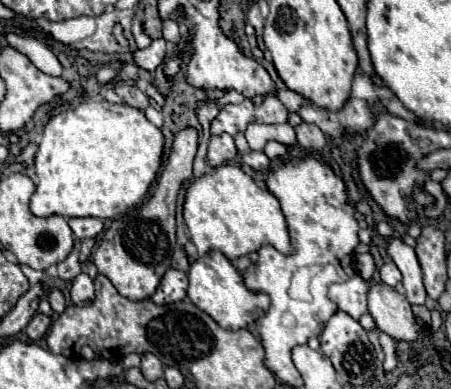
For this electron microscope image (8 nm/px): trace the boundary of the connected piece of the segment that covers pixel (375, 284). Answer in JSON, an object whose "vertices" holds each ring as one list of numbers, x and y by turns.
{"vertices":[[367,281,367,283,369,283,369,295,367,295,369,313,383,333,387,333,395,341,429,343,427,333,423,331,423,327,417,325,411,305,401,293,397,293,393,287,381,281]]}

